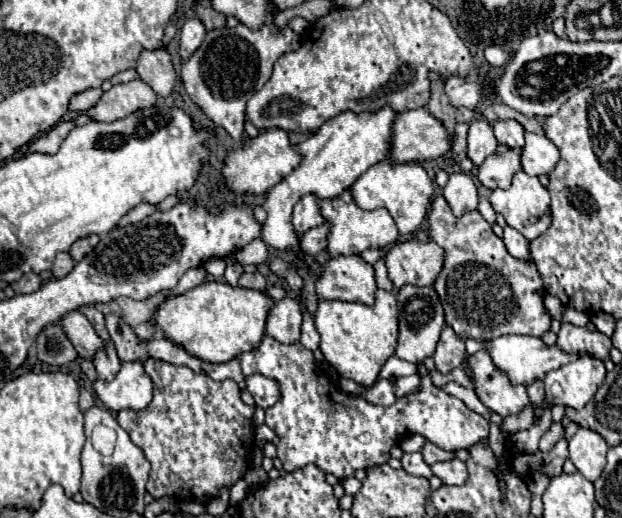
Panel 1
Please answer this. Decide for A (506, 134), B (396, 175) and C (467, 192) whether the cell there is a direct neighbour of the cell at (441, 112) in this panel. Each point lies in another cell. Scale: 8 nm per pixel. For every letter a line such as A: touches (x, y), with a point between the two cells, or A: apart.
A: apart
B: apart
C: apart

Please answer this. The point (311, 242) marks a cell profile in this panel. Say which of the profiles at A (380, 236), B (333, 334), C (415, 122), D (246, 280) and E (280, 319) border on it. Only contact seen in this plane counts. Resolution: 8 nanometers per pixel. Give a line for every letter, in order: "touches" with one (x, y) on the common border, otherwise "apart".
A: touches (326, 235)
B: apart
C: apart
D: apart
E: apart

